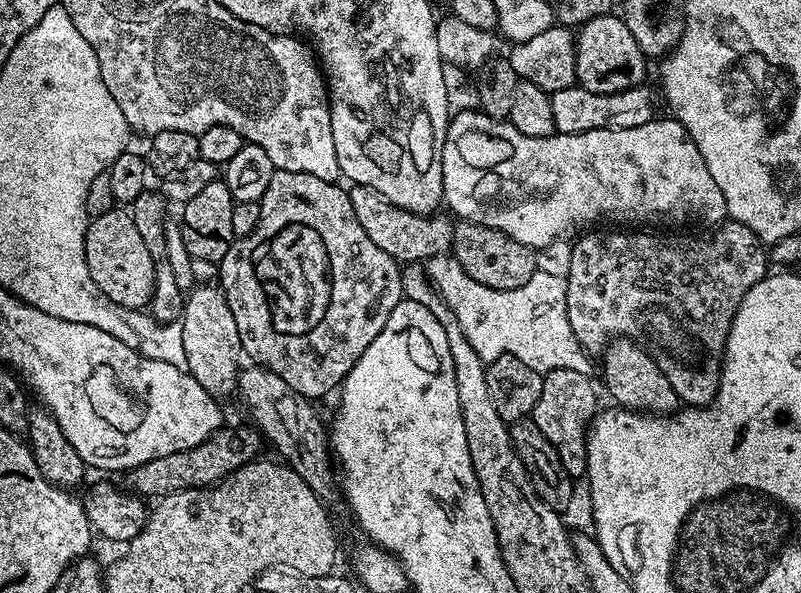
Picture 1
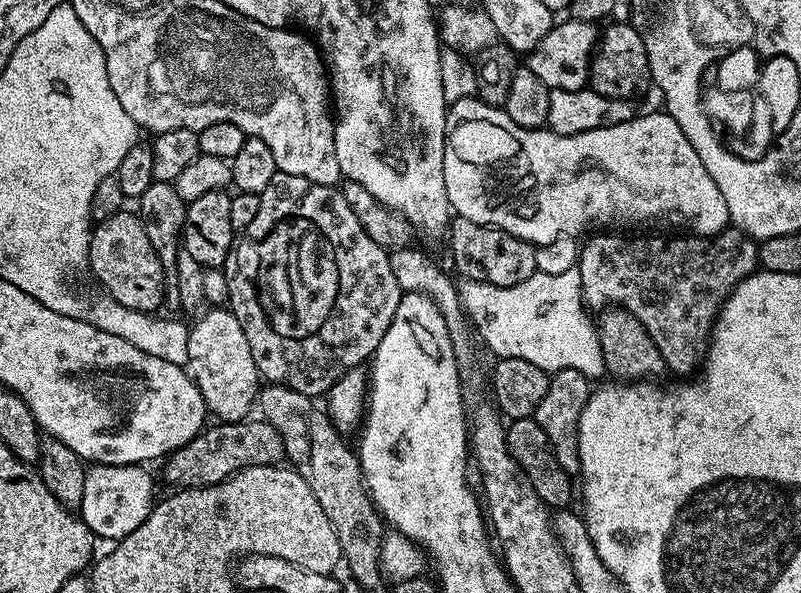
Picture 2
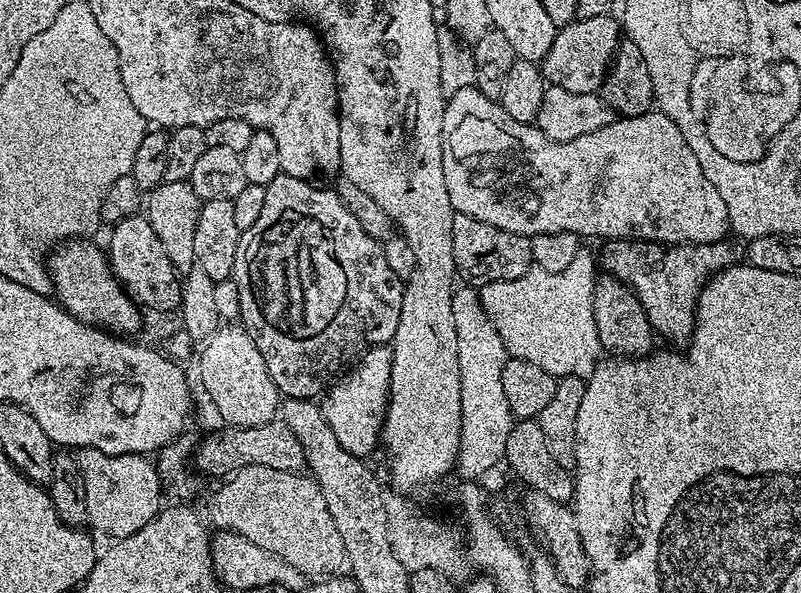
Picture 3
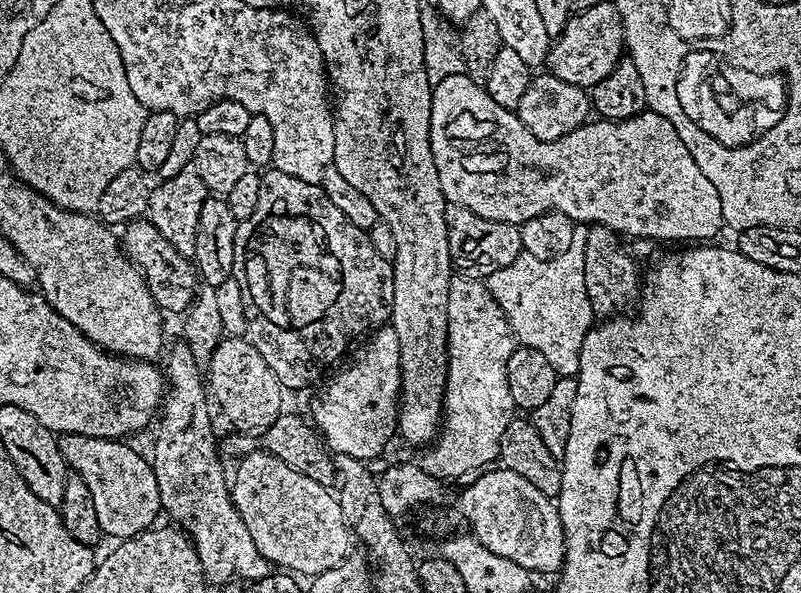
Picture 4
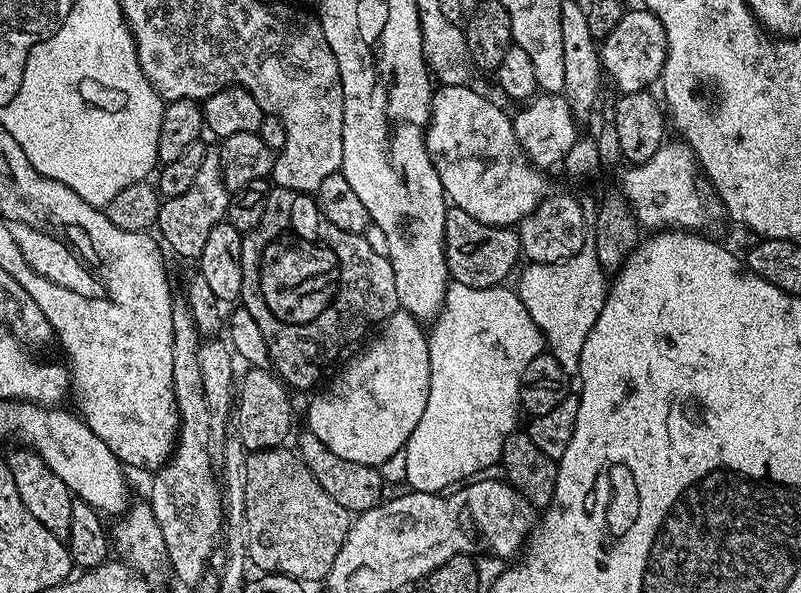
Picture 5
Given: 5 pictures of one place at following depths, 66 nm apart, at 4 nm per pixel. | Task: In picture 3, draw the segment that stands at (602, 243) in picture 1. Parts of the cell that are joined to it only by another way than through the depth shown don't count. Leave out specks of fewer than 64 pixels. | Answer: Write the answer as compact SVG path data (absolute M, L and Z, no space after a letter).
M631 238L610 240L603 245L605 248L601 250L600 256L598 252L598 264L599 267L607 273L607 275L614 276L620 280L621 283L628 285L631 295L635 297L637 301L640 301L642 306L645 308L646 318L649 319L649 324L652 327L653 333L655 333L657 337L665 336L668 340L681 340L681 342L687 342L692 339L692 329L696 327L696 304L700 300L701 290L703 290L705 284L707 284L717 272L722 272L726 268L731 268L733 264L737 263L738 256L736 256L736 248L730 241L731 239L725 238L718 242L710 242L709 244L678 244L675 246L665 247L663 244L649 242L642 246L641 241Z

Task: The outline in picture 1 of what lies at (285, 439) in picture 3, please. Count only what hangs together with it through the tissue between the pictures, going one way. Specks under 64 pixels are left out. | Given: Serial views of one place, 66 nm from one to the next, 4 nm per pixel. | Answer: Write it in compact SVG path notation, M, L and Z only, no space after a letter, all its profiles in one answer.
M246 426L223 427L206 442L191 447L190 450L166 454L131 469L126 476L131 486L129 489L144 498L159 498L185 489L213 487L230 473L236 472L241 466L251 463L261 455L260 450L264 447L263 435L259 429Z

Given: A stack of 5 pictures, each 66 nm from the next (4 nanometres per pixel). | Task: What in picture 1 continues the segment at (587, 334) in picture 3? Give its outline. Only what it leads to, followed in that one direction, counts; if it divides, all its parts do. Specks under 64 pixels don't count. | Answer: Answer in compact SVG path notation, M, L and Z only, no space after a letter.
M451 254L435 256L427 261L426 271L433 289L453 310L466 341L485 362L497 360L503 354L522 358L526 366L541 374L559 368L578 370L578 374L593 371L593 357L584 351L578 338L574 338L574 330L570 330L570 318L566 314L565 277L537 270L526 286L518 286L514 290L494 290L490 286L482 286L482 282L474 282L474 278L462 270Z

